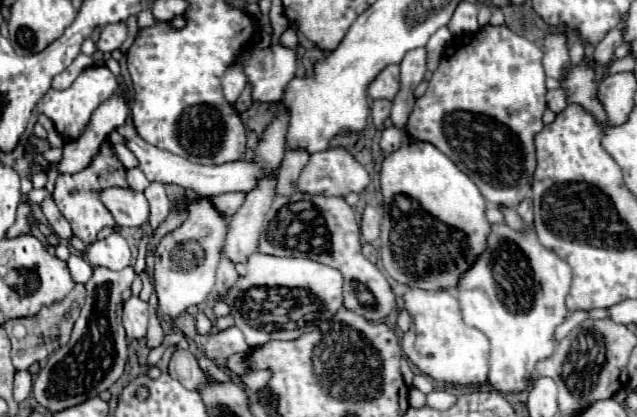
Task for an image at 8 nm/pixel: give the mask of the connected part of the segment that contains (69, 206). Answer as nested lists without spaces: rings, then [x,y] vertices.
[[[104,142],[100,146],[100,152],[94,156],[92,164],[86,170],[78,172],[78,174],[72,174],[72,176],[70,174],[60,174],[58,176],[56,190],[54,190],[52,198],[54,198],[56,206],[60,208],[62,216],[70,222],[74,236],[78,236],[86,246],[90,246],[96,240],[98,232],[104,226],[114,226],[114,220],[110,216],[110,212],[104,208],[104,204],[98,200],[96,190],[106,188],[106,186],[114,186],[114,184],[124,186],[124,182],[126,182],[126,174],[124,172],[126,172],[126,168],[114,156],[112,146],[108,142]]]

